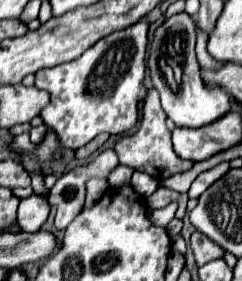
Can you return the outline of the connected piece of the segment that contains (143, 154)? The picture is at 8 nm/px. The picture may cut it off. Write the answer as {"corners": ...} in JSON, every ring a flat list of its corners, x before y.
{"corners":[[154,88,148,90,148,96,144,100,142,120,140,120,138,130,134,134,130,134,130,136,118,138,114,150,116,150,122,166,130,166,134,170,146,172,156,180,166,180,166,178,170,178,170,176,174,176,178,172,186,172,188,168,192,168,192,162,186,162,186,160,178,158,174,154,174,150,172,150,170,130,166,128,166,114,164,114,164,110,162,110,162,106,158,102,158,92]]}

